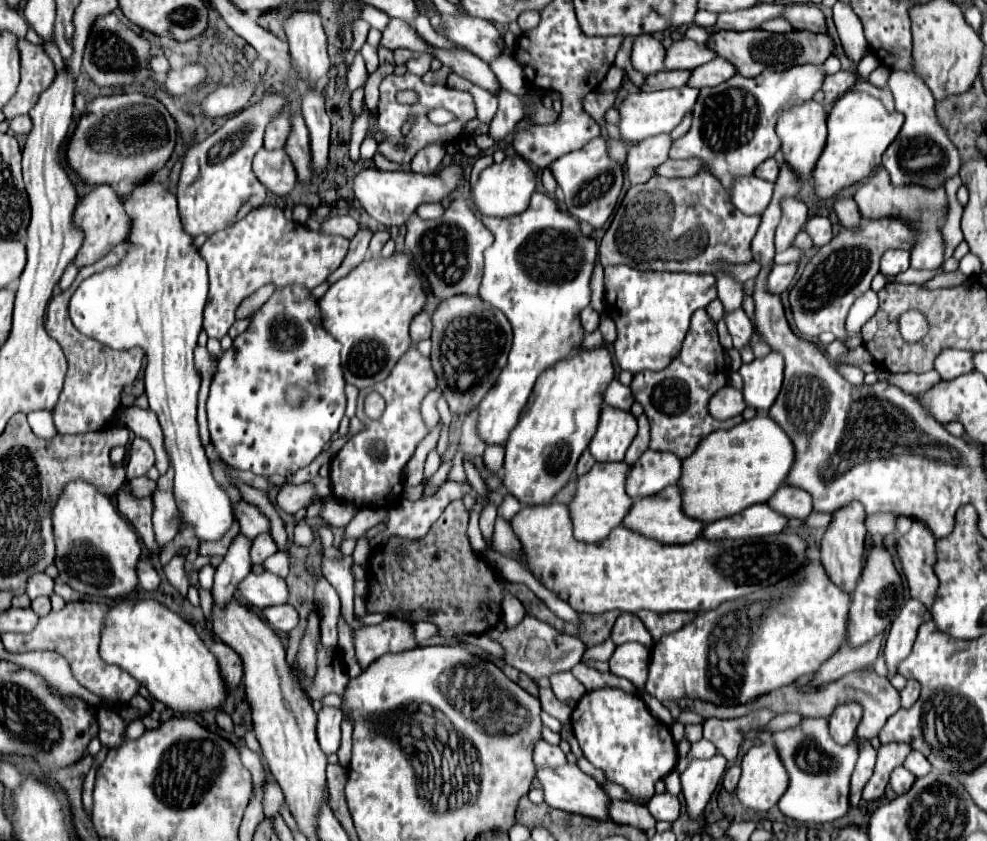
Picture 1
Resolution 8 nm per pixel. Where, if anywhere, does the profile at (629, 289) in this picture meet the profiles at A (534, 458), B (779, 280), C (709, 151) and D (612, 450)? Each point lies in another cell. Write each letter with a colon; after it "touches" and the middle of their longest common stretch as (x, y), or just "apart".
A: touches (613, 357)
B: apart
C: apart
D: apart

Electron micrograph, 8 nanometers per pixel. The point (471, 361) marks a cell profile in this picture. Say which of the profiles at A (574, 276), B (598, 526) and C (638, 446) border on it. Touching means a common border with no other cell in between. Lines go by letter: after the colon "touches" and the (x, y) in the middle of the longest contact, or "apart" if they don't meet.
A: touches (510, 346)
B: apart
C: apart

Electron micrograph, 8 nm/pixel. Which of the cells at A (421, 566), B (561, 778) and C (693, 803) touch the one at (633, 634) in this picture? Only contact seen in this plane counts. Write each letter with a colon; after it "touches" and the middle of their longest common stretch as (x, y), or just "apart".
A: touches (612, 624)
B: apart
C: apart

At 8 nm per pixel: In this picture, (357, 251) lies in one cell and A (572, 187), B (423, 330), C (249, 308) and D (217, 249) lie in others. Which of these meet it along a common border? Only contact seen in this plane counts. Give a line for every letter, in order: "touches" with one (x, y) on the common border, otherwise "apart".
A: apart
B: apart
C: apart
D: touches (341, 261)

